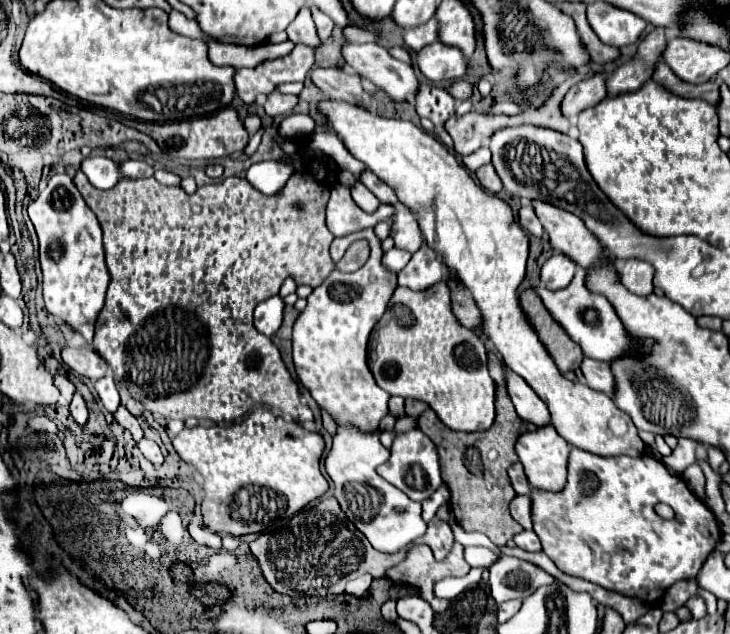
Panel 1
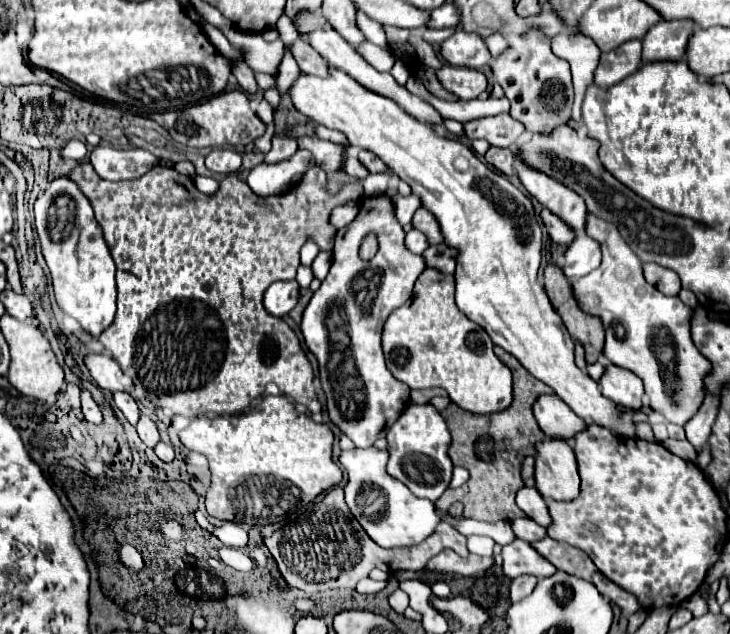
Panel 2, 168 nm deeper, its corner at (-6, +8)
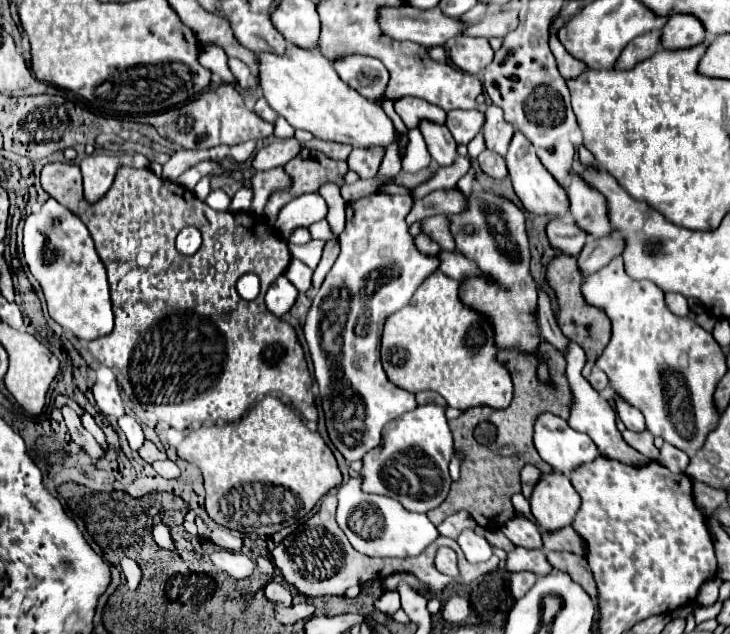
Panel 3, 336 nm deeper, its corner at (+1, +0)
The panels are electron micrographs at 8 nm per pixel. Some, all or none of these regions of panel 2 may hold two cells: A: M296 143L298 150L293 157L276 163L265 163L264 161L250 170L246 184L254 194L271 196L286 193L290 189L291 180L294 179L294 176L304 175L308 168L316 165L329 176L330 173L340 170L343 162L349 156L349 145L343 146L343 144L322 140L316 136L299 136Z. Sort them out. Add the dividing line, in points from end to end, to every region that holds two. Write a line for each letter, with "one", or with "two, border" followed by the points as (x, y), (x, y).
A: two, border (298, 149), (306, 149), (312, 155), (316, 164)

